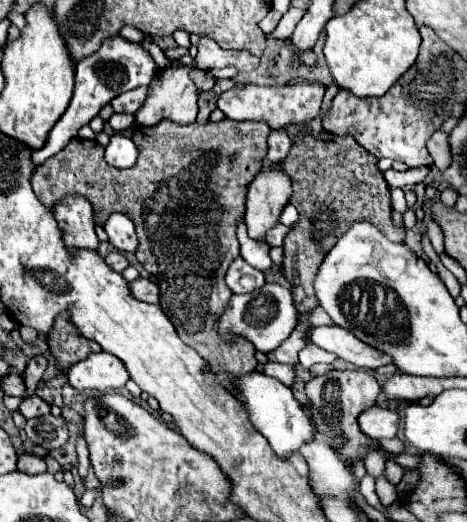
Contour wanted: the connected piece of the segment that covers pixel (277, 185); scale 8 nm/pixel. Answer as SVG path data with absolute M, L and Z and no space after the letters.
M280 165L258 173L258 177L250 183L244 213L248 235L252 239L266 243L266 233L278 225L280 213L290 201L290 195L290 179L286 179Z

